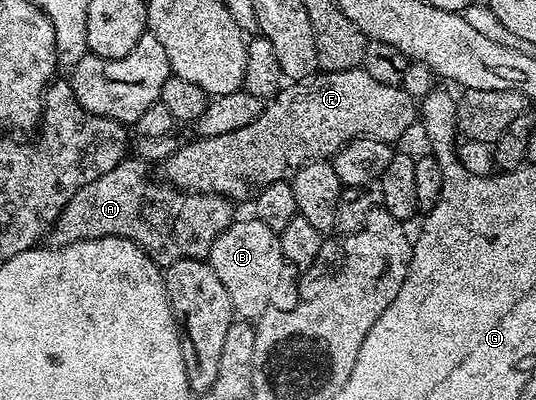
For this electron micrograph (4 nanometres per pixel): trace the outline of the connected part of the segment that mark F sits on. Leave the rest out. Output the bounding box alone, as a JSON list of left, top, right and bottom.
[162,67,418,201]

